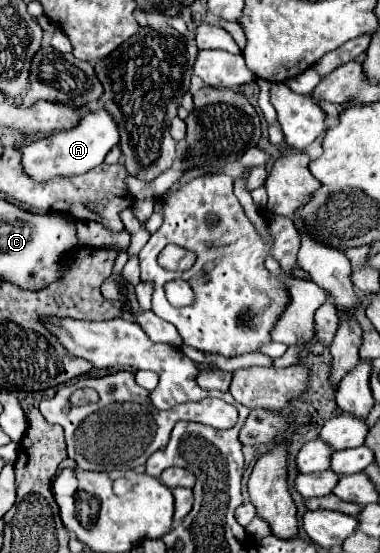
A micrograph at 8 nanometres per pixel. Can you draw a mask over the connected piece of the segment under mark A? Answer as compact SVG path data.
M96 109L82 117L82 121L68 131L54 133L46 139L32 141L30 145L22 147L22 165L28 175L32 175L36 181L48 181L56 175L82 175L98 165L102 165L104 155L118 145L120 135L116 129L116 123L112 115L106 109Z

